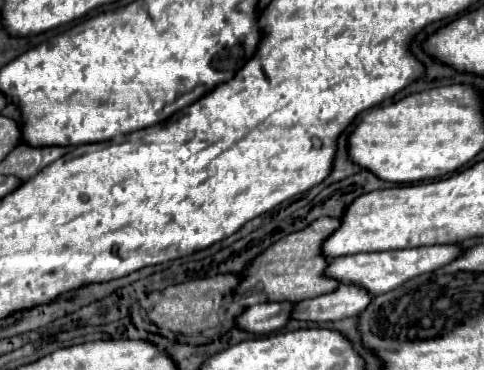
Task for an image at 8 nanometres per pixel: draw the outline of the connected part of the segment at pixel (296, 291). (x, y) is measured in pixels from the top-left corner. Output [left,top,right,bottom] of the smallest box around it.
[237,217,339,305]

